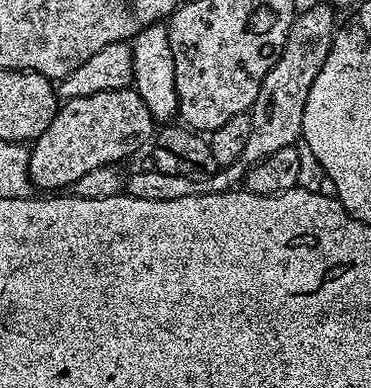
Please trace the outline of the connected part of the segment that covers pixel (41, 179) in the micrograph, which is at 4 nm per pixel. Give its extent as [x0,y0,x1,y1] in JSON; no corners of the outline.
[29,90,155,192]

